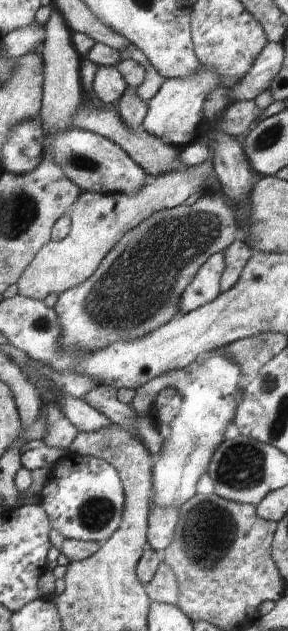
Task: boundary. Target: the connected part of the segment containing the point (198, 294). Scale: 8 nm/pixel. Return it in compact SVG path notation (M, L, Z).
M221 252L214 254L198 270L197 276L182 296L182 314L214 301L222 292L221 278L225 260Z

